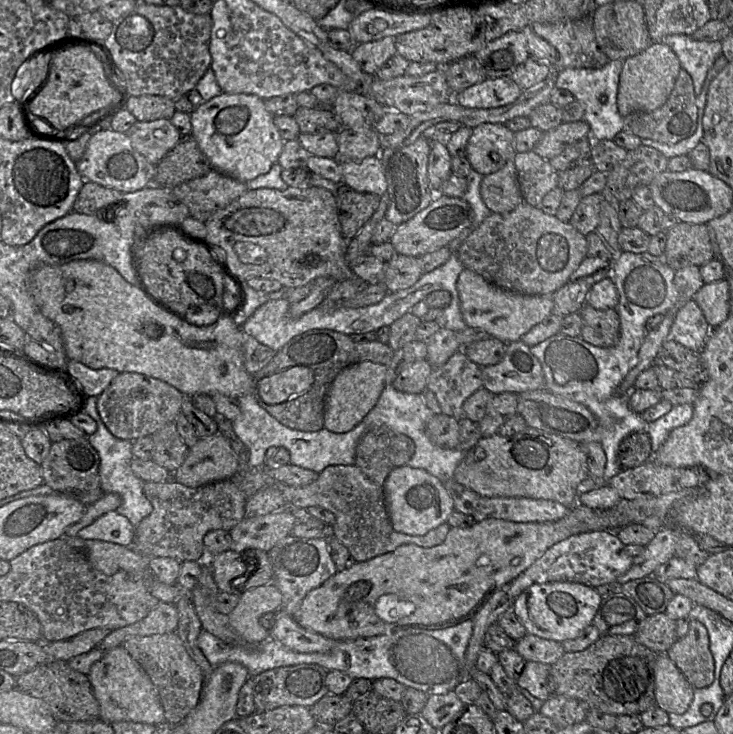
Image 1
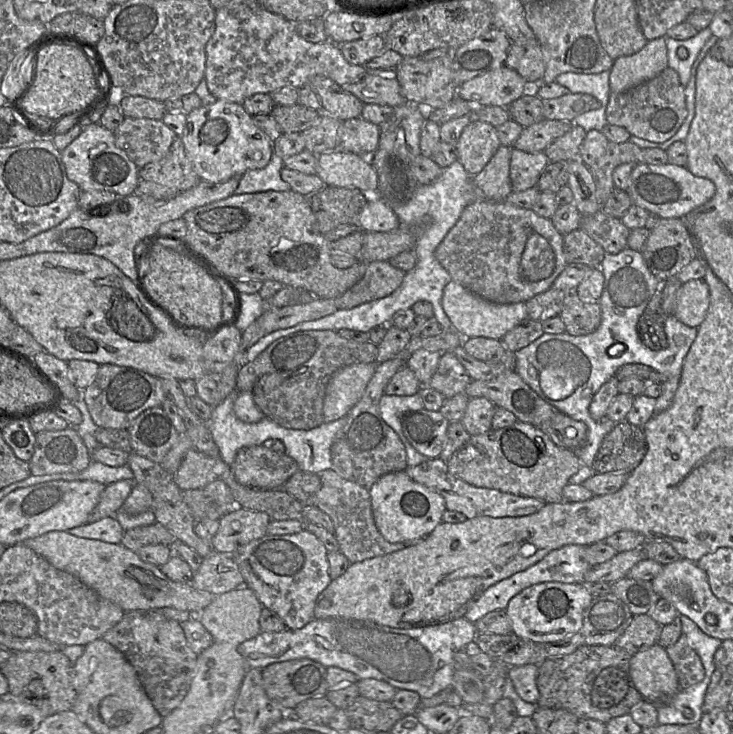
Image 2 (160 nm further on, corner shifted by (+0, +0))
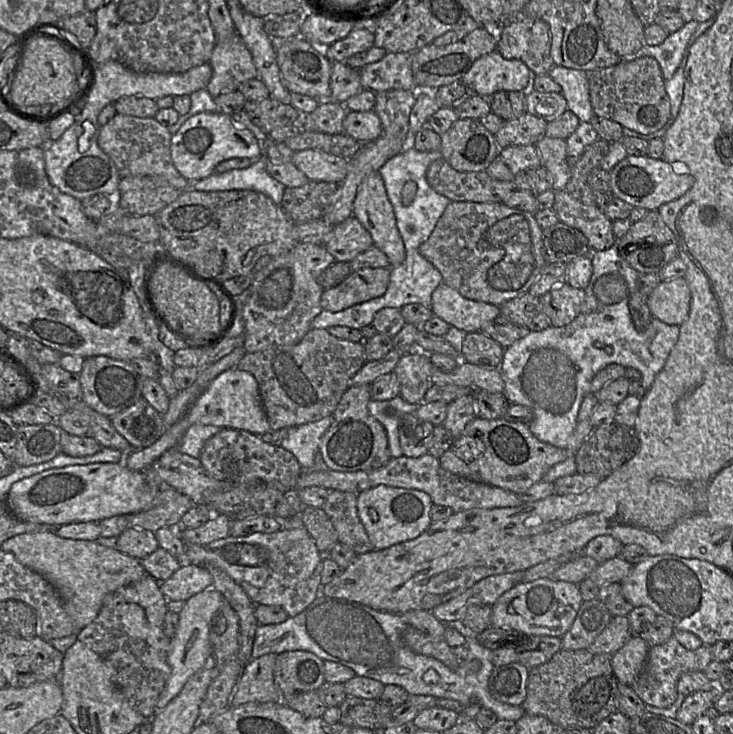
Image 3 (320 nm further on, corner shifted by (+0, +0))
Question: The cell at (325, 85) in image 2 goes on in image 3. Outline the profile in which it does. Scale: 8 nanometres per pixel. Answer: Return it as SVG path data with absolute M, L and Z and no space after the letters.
M301 36L272 40L280 76L289 93L309 96L318 101L318 104L319 102L336 102L331 95L331 62L327 57L314 49L311 43Z

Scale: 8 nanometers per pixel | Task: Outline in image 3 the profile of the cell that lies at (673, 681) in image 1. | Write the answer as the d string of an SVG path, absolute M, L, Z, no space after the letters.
M632 636L612 655L611 665L619 683L632 685L641 673L650 646L640 636Z

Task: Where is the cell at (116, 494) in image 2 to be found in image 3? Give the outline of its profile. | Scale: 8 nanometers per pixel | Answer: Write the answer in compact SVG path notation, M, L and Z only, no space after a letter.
M228 369L219 374L194 401L186 414L151 446L136 449L124 456L126 466L133 471L143 471L151 466L165 451L176 446L182 435L193 425L213 425L225 429L244 430L256 435L269 432L270 424L263 407L258 382L255 377L238 369Z

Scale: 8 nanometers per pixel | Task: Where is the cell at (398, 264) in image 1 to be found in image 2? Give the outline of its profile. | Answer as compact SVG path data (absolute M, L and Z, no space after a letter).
M389 261L370 262L363 278L344 294L334 298L335 305L338 310L351 309L387 297L398 289L405 274Z

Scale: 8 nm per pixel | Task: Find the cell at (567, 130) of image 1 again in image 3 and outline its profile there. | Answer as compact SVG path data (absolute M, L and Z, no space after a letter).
M530 113L519 118L504 121L502 127L494 134L500 149L511 146L535 145L545 136L547 123Z

